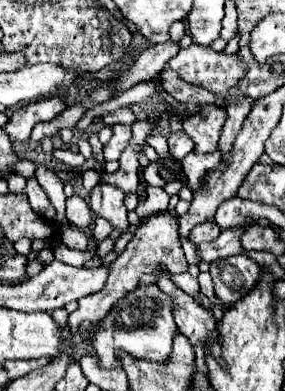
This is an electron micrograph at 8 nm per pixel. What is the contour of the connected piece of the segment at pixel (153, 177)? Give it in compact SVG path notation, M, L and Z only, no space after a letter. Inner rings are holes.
M148 164L148 166L144 168L144 180L146 180L148 186L160 186L160 188L166 186L166 180L158 174L158 168L156 168L154 164Z

